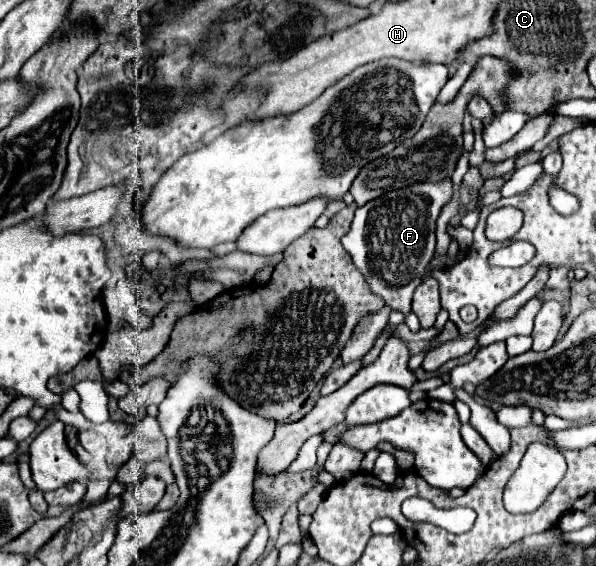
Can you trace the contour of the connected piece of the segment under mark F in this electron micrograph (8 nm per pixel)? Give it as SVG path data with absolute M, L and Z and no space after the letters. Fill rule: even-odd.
M452 180L420 182L384 196L356 210L350 232L342 238L354 264L368 278L374 294L382 296L390 308L402 314L410 312L412 292L424 280L424 268L434 256L436 218L452 196Z

